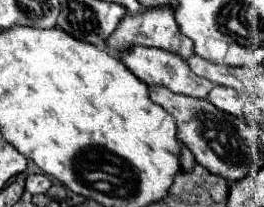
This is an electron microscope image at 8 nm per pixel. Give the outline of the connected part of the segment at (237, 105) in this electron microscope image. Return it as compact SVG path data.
M215 84L209 92L209 100L219 106L219 110L233 114L233 116L243 116L243 102L239 98L239 94L233 88L227 86L219 86Z

